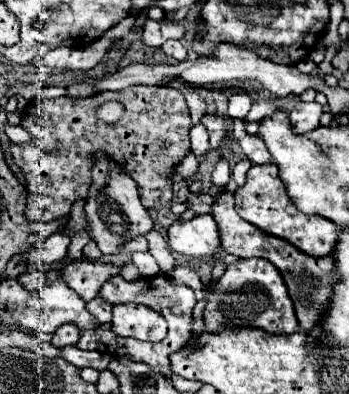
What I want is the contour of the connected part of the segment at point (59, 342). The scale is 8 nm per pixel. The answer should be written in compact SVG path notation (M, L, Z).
M63 323L55 333L51 343L55 347L65 347L65 345L75 345L79 341L79 331L77 327L73 327L73 323Z

